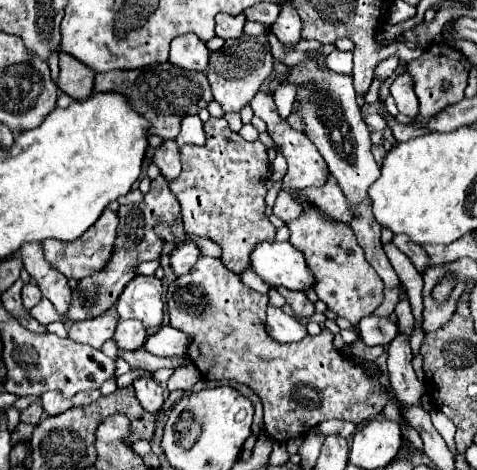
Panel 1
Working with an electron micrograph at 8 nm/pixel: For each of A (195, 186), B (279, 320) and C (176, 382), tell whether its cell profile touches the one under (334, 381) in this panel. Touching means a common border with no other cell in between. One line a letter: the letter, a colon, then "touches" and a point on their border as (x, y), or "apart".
A: touches (228, 268)
B: touches (275, 339)
C: touches (197, 368)

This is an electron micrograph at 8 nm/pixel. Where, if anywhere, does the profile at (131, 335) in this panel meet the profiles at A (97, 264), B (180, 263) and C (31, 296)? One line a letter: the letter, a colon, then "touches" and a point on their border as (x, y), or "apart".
A: apart
B: apart
C: apart

